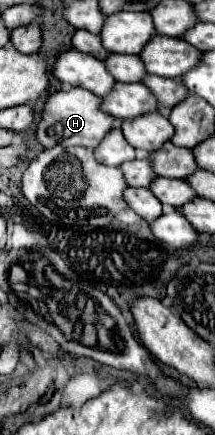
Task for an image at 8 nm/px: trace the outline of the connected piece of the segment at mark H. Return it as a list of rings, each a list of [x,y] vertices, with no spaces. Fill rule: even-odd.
[[[73,87],[69,91],[57,91],[53,95],[49,95],[47,103],[45,103],[45,113],[43,119],[37,125],[37,139],[39,143],[49,149],[55,145],[61,147],[71,147],[71,145],[81,145],[81,147],[89,147],[95,149],[101,143],[101,137],[105,137],[105,133],[109,133],[109,129],[113,129],[113,125],[121,125],[121,121],[109,113],[105,113],[101,109],[101,97],[89,93],[87,89],[81,87]]]

